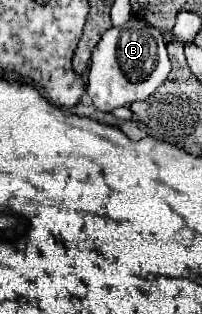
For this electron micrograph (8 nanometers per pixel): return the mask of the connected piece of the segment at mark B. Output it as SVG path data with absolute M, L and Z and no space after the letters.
M131 17L121 27L111 27L103 33L101 41L93 49L87 95L99 111L113 111L117 107L129 107L133 101L145 101L159 85L165 83L171 71L163 35L139 17Z

